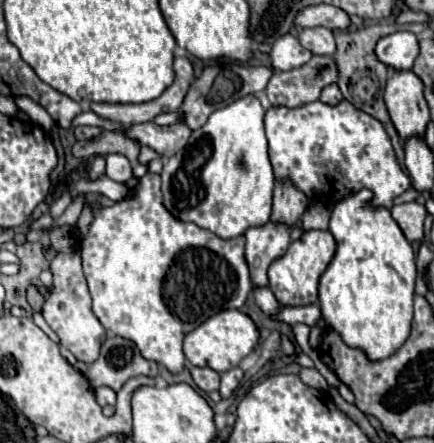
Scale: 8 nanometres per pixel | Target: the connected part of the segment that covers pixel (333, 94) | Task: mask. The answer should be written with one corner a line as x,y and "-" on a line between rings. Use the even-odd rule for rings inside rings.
332,83
332,85
324,87
324,91
322,91
320,99
322,99
324,103
328,103
328,105
336,105
336,103
340,103
342,95
340,95
340,89
338,89
338,85
336,85
336,83

